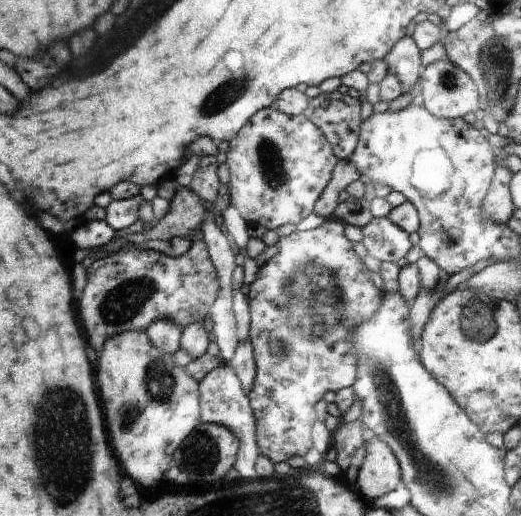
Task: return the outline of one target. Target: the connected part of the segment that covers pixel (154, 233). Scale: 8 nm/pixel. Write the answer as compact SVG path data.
M179 185L170 200L166 215L152 228L145 229L143 237L149 241L151 239L167 240L174 237L195 240L201 237L201 225L207 212L195 192Z

